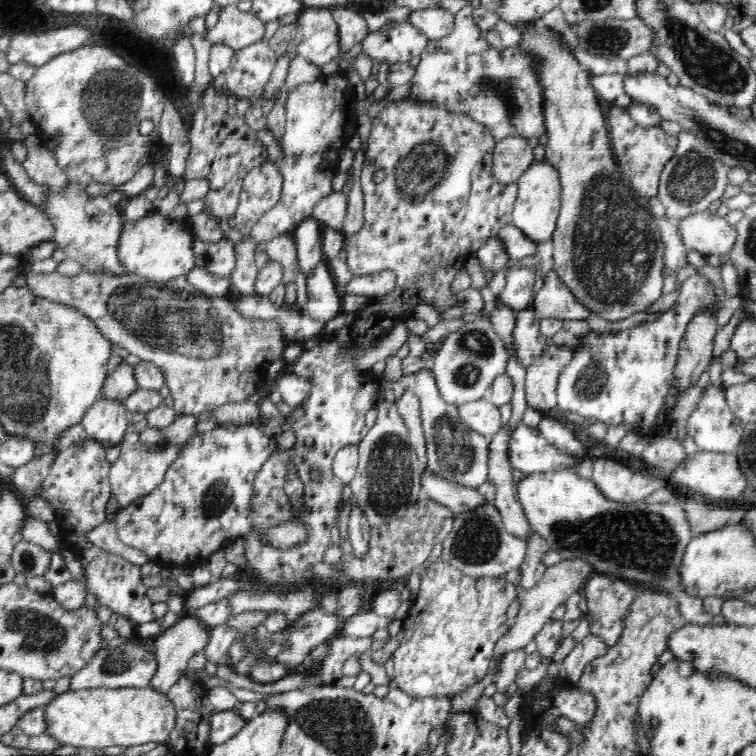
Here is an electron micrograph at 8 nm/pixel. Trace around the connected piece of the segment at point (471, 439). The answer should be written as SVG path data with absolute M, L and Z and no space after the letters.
M420 369L409 375L403 375L398 381L386 381L380 373L376 375L379 389L372 396L373 408L384 405L385 390L390 389L398 398L403 391L414 391L420 399L420 417L426 437L427 468L430 471L456 483L477 489L489 480L488 455L489 438L473 431L467 424L462 424L458 409L448 404L438 392L434 373L430 369Z

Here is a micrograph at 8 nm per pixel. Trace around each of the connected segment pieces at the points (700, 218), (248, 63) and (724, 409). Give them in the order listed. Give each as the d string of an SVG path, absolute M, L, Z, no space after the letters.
M706 210L682 218L678 222L680 237L689 251L697 250L707 256L729 254L736 244L736 226L731 226L715 211Z
M266 41L236 51L230 68L224 72L226 91L238 99L248 98L250 108L256 106L262 100L277 60Z
M711 382L701 392L698 406L687 419L685 428L688 430L688 435L694 438L699 450L711 453L736 453L742 434L744 434L743 424L729 407L725 391L722 387L712 385Z

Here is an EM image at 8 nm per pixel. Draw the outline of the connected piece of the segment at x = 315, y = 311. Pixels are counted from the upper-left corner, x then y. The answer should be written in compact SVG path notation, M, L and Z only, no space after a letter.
M323 258L316 268L309 272L306 282L308 301L304 310L309 316L326 322L343 313L343 295L337 289L327 259Z

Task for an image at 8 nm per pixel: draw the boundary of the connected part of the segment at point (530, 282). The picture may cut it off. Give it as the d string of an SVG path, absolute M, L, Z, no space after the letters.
M519 267L505 270L505 287L501 299L515 312L530 308L534 298L534 270Z

